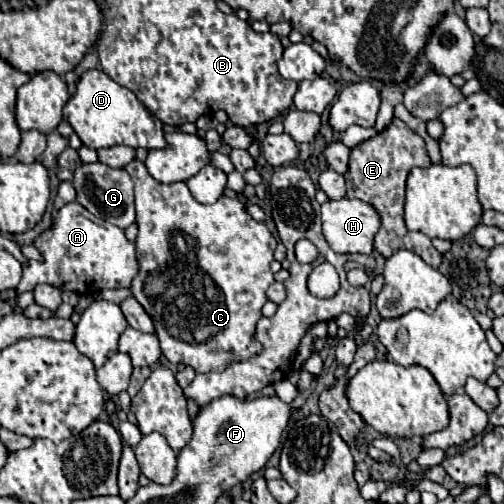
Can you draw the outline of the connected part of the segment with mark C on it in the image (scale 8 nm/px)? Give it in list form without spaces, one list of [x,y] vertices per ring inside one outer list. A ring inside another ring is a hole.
[[[138,160],[126,164],[124,170],[134,182],[138,224],[136,260],[140,270],[132,280],[132,294],[152,318],[162,354],[172,364],[182,362],[196,372],[210,372],[212,368],[224,368],[228,360],[246,360],[260,352],[262,348],[254,340],[254,328],[268,300],[266,290],[274,282],[270,262],[274,260],[276,240],[270,230],[262,222],[256,222],[238,198],[220,196],[214,204],[200,204],[192,198],[186,182],[156,182]]]

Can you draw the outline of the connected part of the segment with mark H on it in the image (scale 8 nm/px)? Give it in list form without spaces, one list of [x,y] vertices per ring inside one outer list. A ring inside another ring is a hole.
[[[340,198],[340,200],[328,200],[322,204],[322,230],[324,238],[330,244],[334,252],[340,254],[372,254],[374,250],[374,234],[380,228],[380,218],[378,212],[362,202],[362,200],[350,200],[350,198]]]

